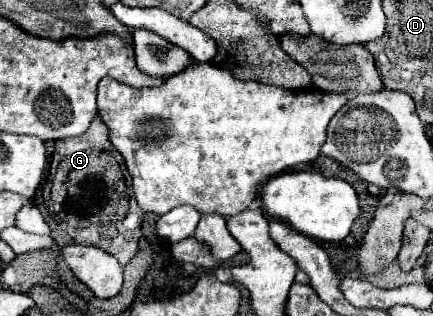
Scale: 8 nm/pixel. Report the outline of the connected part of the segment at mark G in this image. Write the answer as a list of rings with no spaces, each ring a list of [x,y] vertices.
[[[99,116],[93,118],[85,134],[55,142],[47,182],[43,184],[43,200],[49,214],[69,232],[73,242],[99,246],[113,254],[123,266],[135,256],[141,238],[143,210],[133,198],[125,162],[111,146],[107,126]]]

